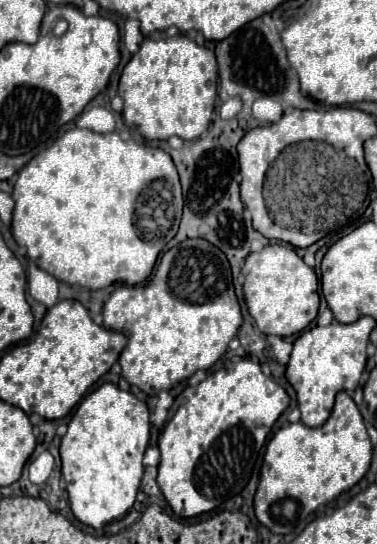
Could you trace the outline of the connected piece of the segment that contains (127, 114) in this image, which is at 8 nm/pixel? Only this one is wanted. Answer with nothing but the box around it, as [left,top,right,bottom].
[119,35,217,141]

